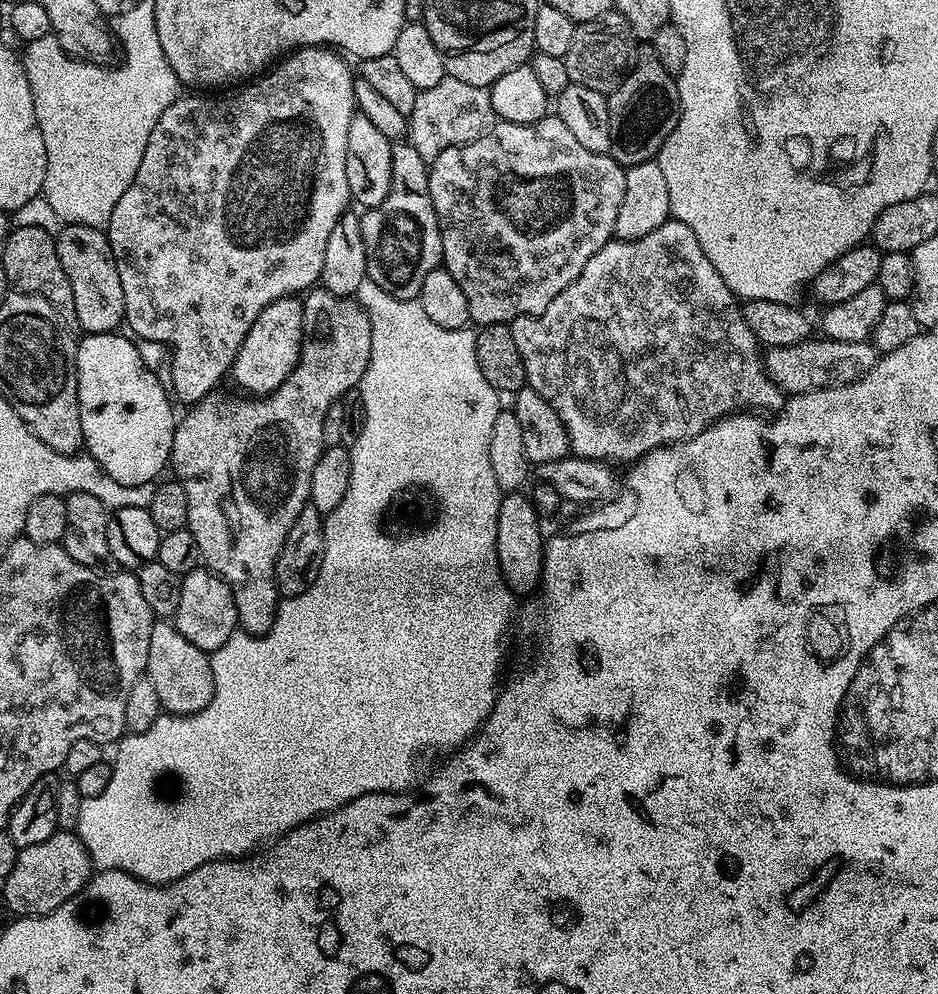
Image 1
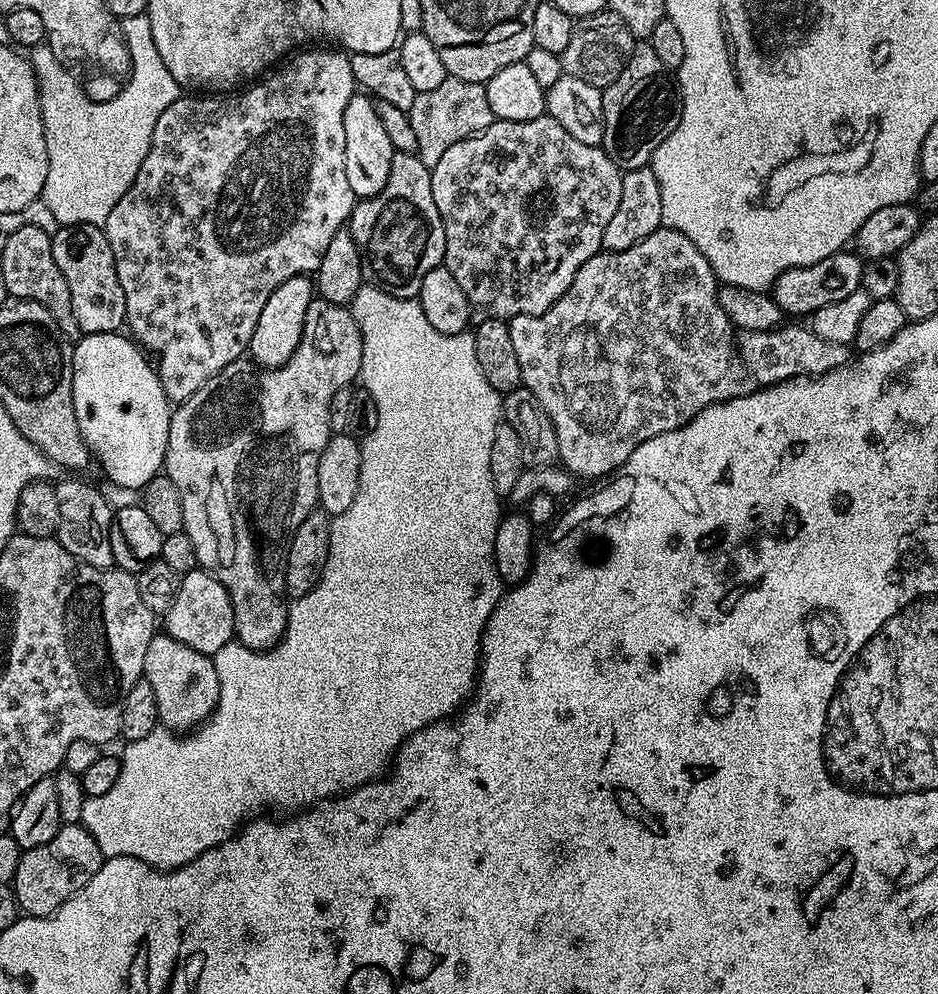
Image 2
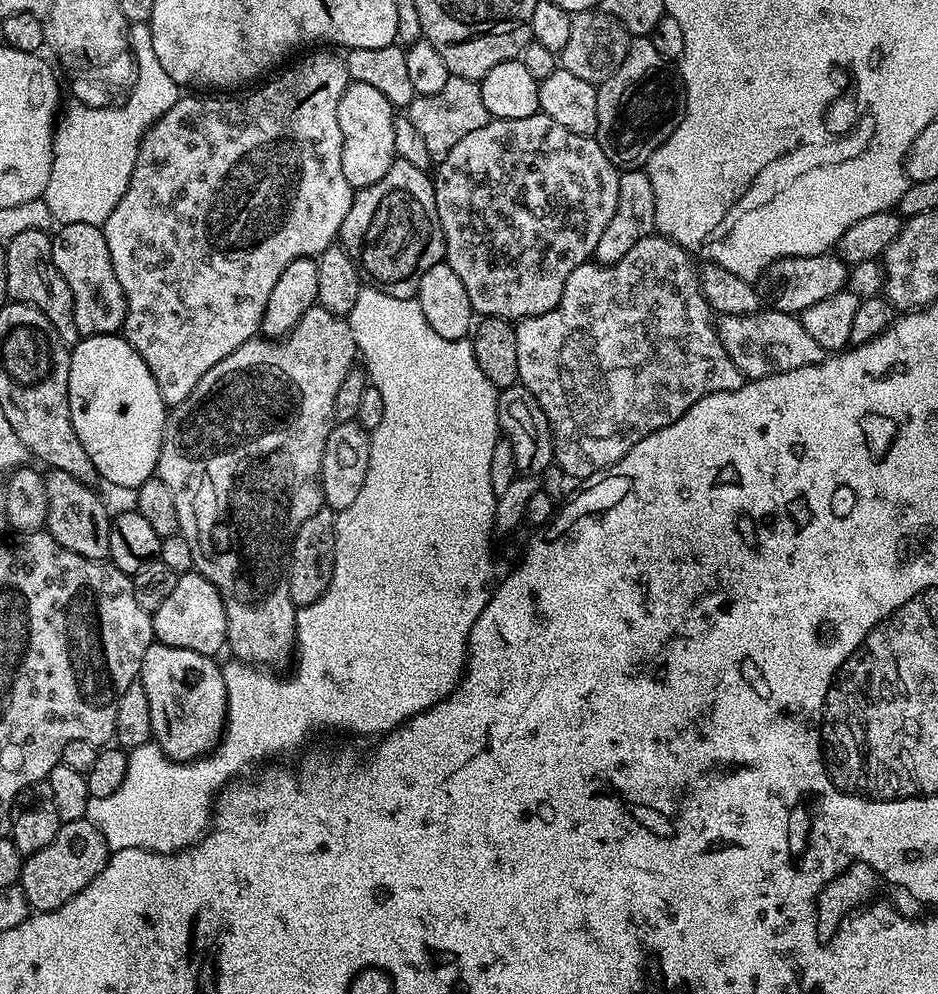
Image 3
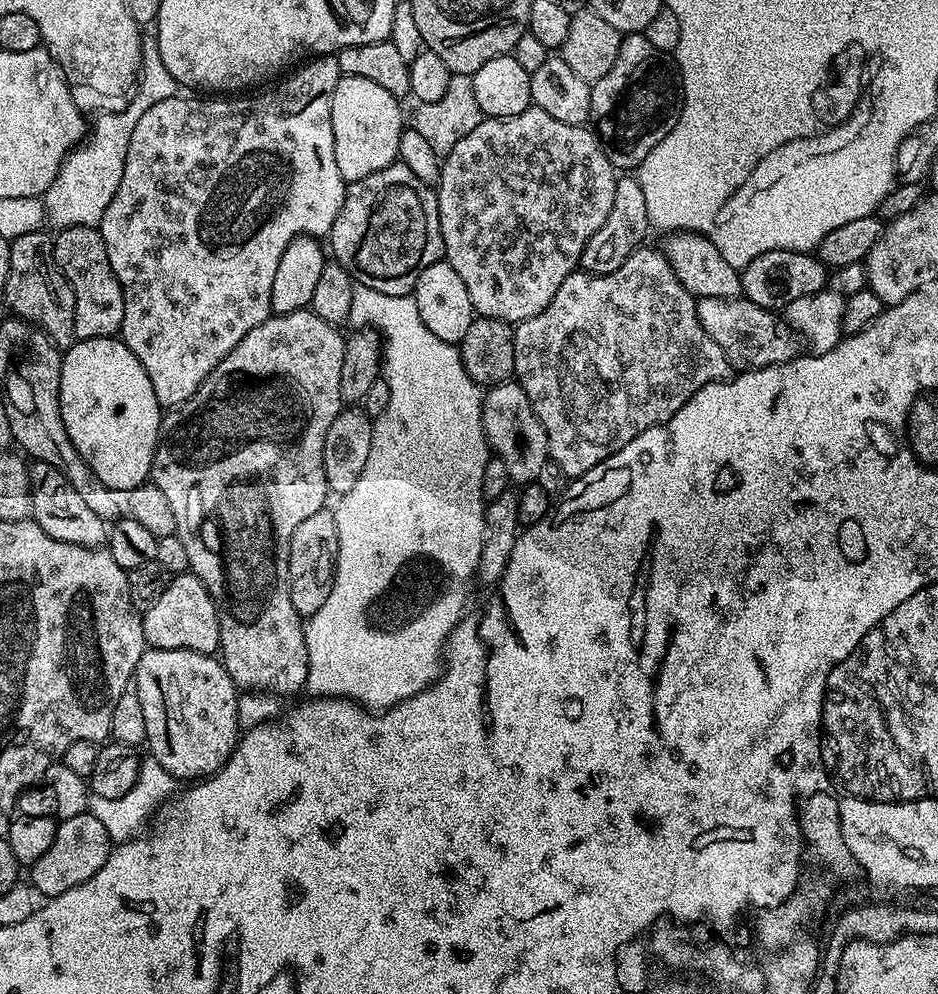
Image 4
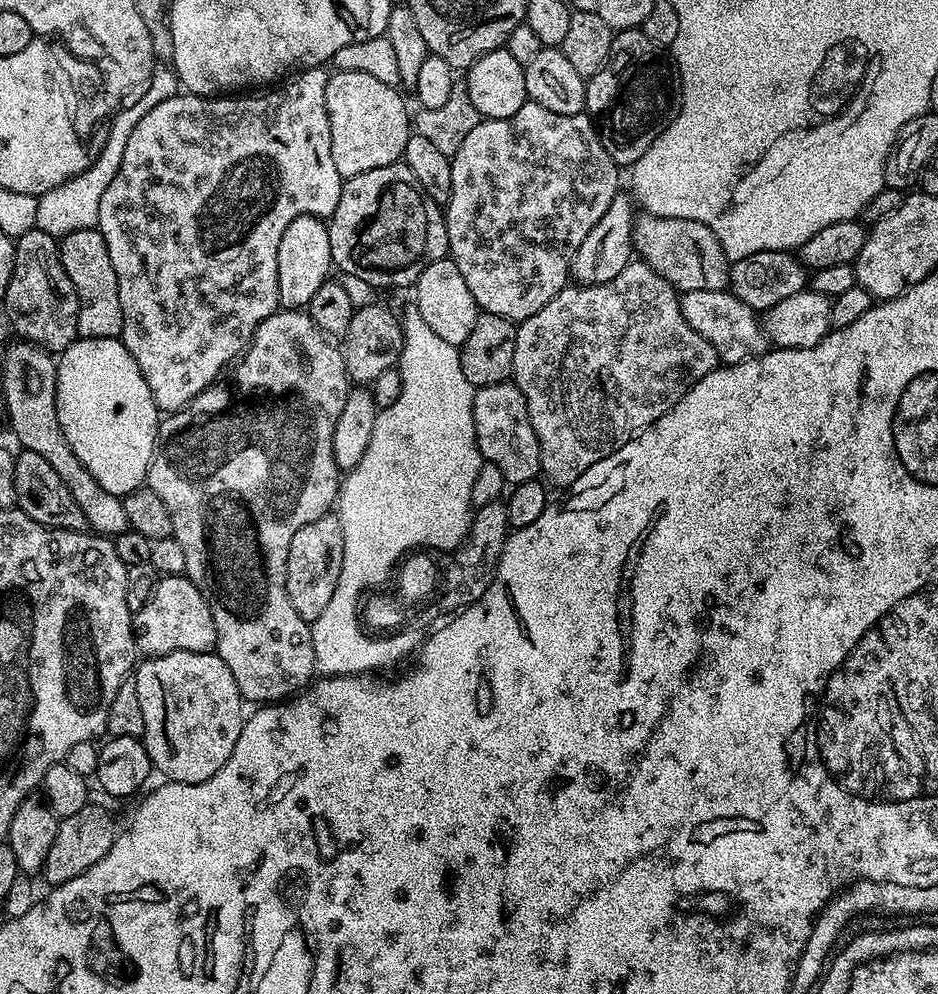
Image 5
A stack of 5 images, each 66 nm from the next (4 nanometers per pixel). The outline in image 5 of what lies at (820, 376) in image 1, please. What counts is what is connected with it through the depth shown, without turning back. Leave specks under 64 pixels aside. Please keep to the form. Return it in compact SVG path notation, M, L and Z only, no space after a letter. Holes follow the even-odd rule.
M690 290L681 295L680 309L686 318L686 322L690 322L690 326L694 326L694 330L698 330L698 334L702 334L702 338L706 338L706 342L710 342L714 346L717 361L724 364L740 364L743 360L752 360L755 356L762 356L769 351L770 341L764 332L761 317L753 308L743 304L731 290L723 292L718 290Z

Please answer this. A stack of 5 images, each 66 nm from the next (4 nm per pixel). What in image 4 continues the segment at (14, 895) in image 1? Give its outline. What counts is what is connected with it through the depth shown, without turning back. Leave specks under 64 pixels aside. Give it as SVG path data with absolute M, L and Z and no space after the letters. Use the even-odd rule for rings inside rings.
M91 810L82 814L74 814L74 818L66 818L59 821L54 834L54 846L42 854L30 865L30 882L42 892L45 898L51 898L58 894L66 894L66 890L74 890L82 882L94 878L98 870L106 862L106 858L112 852L114 841L110 834L106 834L106 826L94 818Z

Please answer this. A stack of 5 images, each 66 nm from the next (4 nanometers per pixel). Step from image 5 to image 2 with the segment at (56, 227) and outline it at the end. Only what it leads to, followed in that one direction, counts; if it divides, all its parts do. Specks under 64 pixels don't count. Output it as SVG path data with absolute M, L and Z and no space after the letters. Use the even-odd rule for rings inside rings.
M148 15L123 17L122 24L124 24L122 36L128 43L130 71L123 81L120 92L117 96L109 100L91 100L88 93L84 91L83 83L79 79L76 81L64 69L67 67L52 53L51 47L47 43L36 45L30 52L30 63L32 69L36 71L36 85L40 87L40 113L42 114L42 126L44 127L44 137L46 138L46 154L48 155L48 169L46 170L46 182L44 183L42 199L45 202L45 206L50 208L50 213L54 214L54 218L57 219L60 226L66 224L104 225L106 218L110 218L110 210L114 210L114 206L122 198L122 194L126 194L126 190L130 190L130 186L134 182L134 178L138 174L138 170L142 166L146 154L150 150L154 126L158 122L162 110L166 110L166 106L170 106L175 100L179 100L182 95L182 85L170 74L170 70L166 70L166 62L162 62L162 54L158 54L158 46L154 46L154 34L150 30L150 18Z

